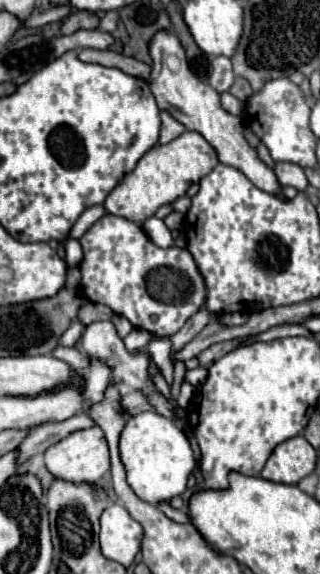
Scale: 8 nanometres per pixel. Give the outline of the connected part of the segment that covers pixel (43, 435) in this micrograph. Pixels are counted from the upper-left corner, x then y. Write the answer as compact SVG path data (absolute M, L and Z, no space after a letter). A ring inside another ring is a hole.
M77 413L77 415L73 415L71 419L65 419L65 421L47 421L43 425L35 427L25 437L25 441L17 447L19 449L17 463L23 463L29 457L41 455L47 447L61 441L65 435L79 431L79 429L85 429L85 427L93 427L93 425L95 423L93 423L93 419L89 419L87 413Z

